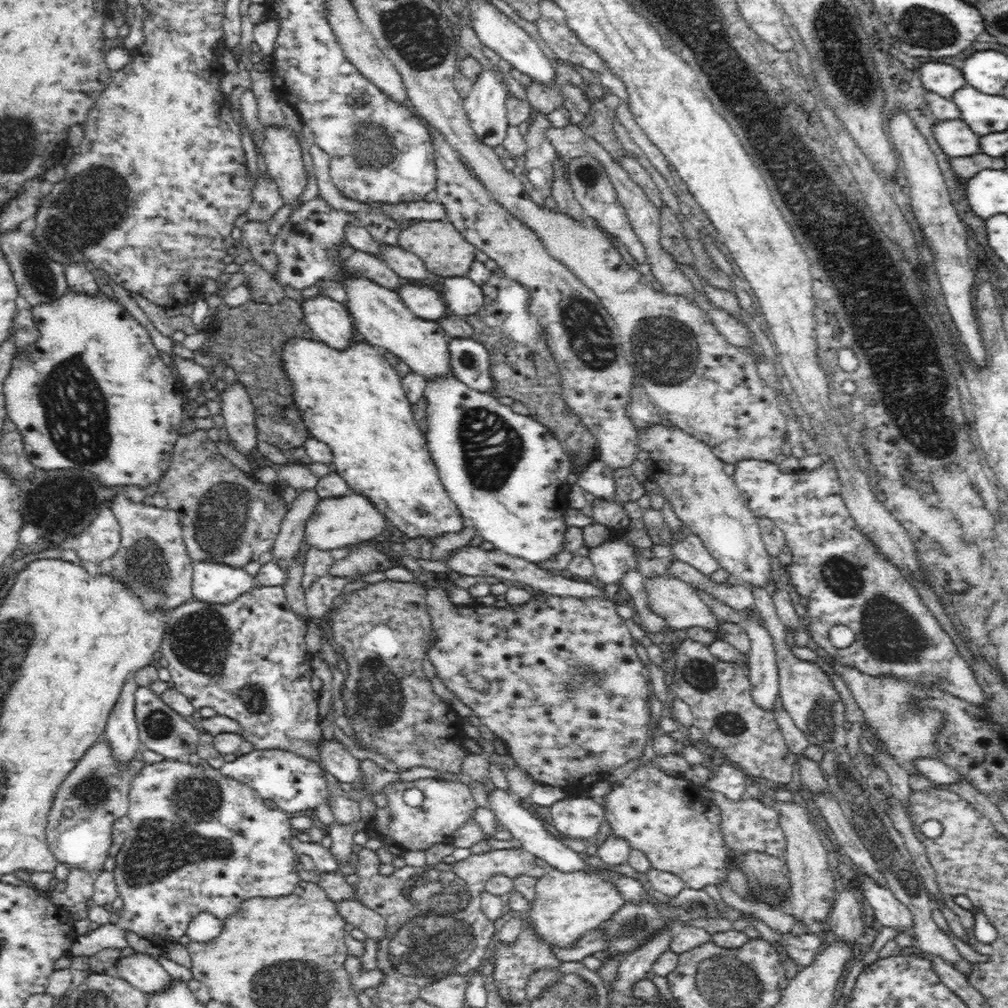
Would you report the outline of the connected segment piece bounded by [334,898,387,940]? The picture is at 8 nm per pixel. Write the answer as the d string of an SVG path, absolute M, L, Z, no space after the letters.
M344 898L344 900L336 900L334 904L339 916L342 916L343 920L352 927L364 932L367 938L376 940L386 936L387 921L380 913L374 912L356 899Z

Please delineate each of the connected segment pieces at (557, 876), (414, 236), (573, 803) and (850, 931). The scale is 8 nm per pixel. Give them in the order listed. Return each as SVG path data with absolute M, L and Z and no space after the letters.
M548 869L544 876L537 879L532 893L535 898L527 904L526 929L532 929L534 935L552 950L573 947L586 933L610 920L624 904L620 892L602 875L584 871L565 873L560 869Z
M448 220L446 221L420 221L406 230L401 230L398 245L404 250L416 252L428 272L444 278L466 276L472 263L475 261L477 249L469 244L463 234L459 232Z
M586 795L566 797L549 807L554 828L571 838L593 840L604 820L598 799Z
M845 888L837 894L829 914L826 931L834 933L844 942L854 942L858 936L861 936L862 927L863 919L856 891Z

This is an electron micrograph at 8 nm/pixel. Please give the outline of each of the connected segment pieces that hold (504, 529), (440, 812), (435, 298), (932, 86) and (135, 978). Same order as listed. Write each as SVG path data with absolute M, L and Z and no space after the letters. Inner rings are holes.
M432 376L432 379L424 377L424 390L422 396L426 399L426 420L428 426L424 429L424 438L427 440L427 448L431 453L432 461L436 465L436 472L440 477L440 481L444 485L446 492L450 498L457 504L461 515L465 520L472 520L472 526L476 528L478 536L482 536L484 540L492 542L498 551L504 551L505 554L526 558L529 562L544 562L554 558L556 554L560 554L564 550L562 542L564 542L564 532L566 532L566 522L564 522L564 512L570 510L568 502L566 502L566 492L562 492L562 486L566 484L566 478L570 478L570 457L566 455L563 446L556 437L535 418L524 416L512 412L508 406L500 404L496 398L492 398L490 394L477 391L470 388L467 384L460 382L452 376Z
M414 780L414 782L397 781L386 786L384 795L388 799L386 806L378 805L370 826L379 834L392 838L404 850L425 851L433 844L444 844L448 840L448 832L456 832L476 810L476 802L470 794L469 786L461 782L448 780ZM416 788L422 791L424 799L420 806L412 807L404 802L403 794ZM390 816L394 816L390 820Z
M406 283L396 290L400 301L420 319L439 321L450 314L440 294L426 285Z
M928 62L920 68L920 80L924 88L944 98L950 99L952 94L967 86L962 71L958 66L942 64L942 62Z
M134 951L128 956L119 957L114 967L116 967L115 974L144 992L156 992L170 984L168 972L156 958L147 953Z

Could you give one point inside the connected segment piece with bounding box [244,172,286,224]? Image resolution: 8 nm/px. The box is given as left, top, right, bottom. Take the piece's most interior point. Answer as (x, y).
(266, 197)

